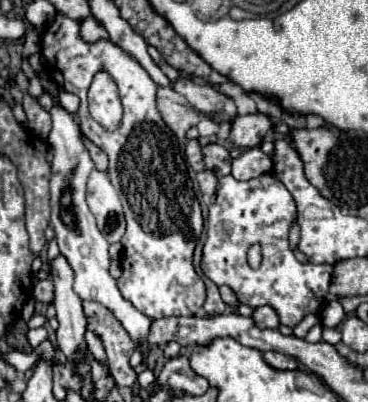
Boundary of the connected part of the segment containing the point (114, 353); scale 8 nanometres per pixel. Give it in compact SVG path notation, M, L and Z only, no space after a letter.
M83 300L83 308L89 320L89 328L103 340L109 360L107 364L115 376L117 386L133 386L137 382L137 374L129 368L129 356L133 354L135 344L131 344L131 338L127 332L123 332L119 320L107 308L103 308L103 304Z

